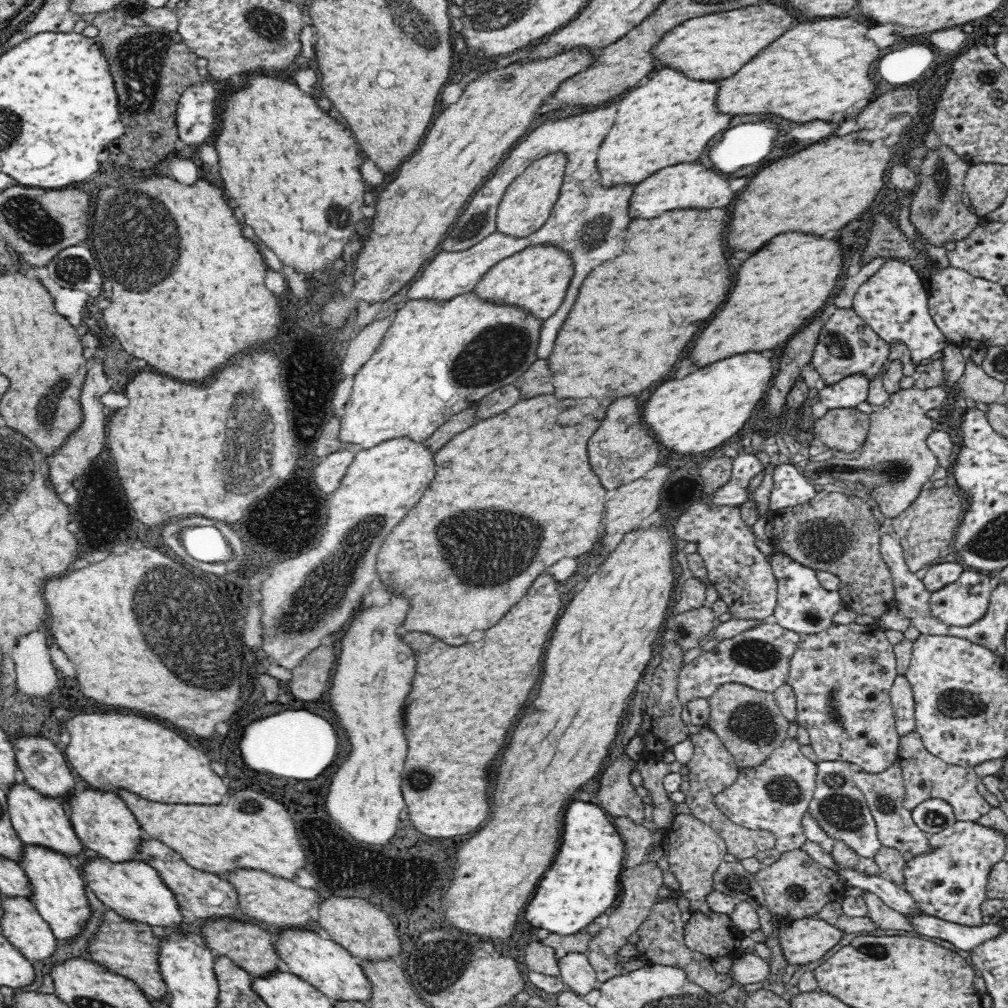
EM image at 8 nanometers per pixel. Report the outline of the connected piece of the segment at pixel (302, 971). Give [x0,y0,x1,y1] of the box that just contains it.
[272,926,372,1001]

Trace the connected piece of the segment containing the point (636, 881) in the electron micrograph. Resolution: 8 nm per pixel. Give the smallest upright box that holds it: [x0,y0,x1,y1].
[586,860,664,984]

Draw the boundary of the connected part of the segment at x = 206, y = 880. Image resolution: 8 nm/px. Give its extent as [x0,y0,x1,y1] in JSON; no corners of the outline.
[138,838,241,918]

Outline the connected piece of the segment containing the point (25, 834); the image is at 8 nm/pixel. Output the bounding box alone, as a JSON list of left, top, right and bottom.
[6,777,83,854]

